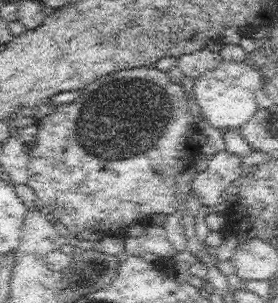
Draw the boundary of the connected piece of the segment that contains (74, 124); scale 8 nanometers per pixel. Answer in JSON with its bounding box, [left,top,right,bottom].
[27,65,199,235]

